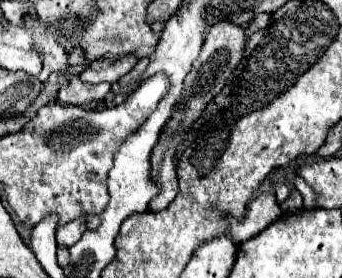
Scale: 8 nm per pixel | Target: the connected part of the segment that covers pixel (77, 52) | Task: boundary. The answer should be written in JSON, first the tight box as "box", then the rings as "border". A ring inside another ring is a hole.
{"box":[70,48,90,72],"border":[[[82,48],[70,50],[70,72],[82,72],[90,62],[86,60],[86,54]]]}

